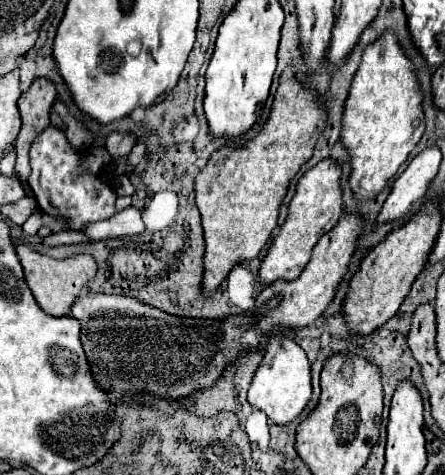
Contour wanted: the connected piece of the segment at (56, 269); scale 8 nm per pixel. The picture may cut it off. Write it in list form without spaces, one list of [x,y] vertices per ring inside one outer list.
[[[17,245],[17,255],[25,269],[25,281],[27,281],[29,289],[33,291],[39,307],[53,317],[63,317],[63,315],[71,313],[71,305],[89,287],[89,283],[93,281],[93,277],[97,273],[97,263],[91,255],[71,255],[67,259],[59,261],[49,255],[41,255],[27,245]]]

